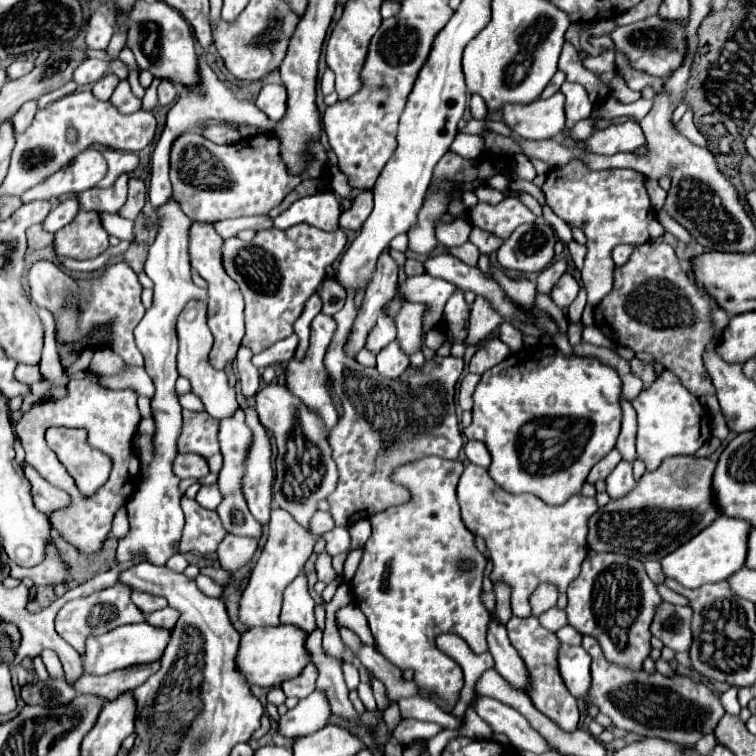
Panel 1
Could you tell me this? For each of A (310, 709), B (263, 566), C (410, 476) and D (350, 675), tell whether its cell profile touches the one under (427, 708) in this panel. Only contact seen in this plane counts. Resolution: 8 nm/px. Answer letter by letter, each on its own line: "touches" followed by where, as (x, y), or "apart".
A: apart
B: apart
C: touches (435, 704)
D: apart

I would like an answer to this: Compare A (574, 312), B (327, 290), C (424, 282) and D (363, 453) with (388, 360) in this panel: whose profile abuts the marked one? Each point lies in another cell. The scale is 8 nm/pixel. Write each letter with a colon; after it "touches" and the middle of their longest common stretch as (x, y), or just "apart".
A: apart
B: apart
C: apart
D: touches (388, 376)

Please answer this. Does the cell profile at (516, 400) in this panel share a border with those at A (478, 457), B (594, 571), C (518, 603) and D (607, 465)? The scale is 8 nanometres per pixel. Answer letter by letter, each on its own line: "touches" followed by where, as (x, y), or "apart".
A: touches (486, 447)
B: apart
C: touches (528, 492)
D: touches (597, 462)

